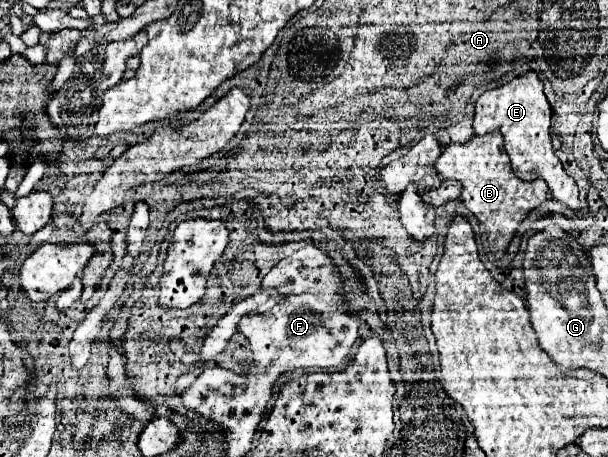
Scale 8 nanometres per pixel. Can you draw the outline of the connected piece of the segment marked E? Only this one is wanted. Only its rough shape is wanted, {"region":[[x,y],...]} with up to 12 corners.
{"region":[[534,72],[476,100],[474,132],[498,130],[514,174],[542,178],[578,216],[552,150],[550,104]]}

